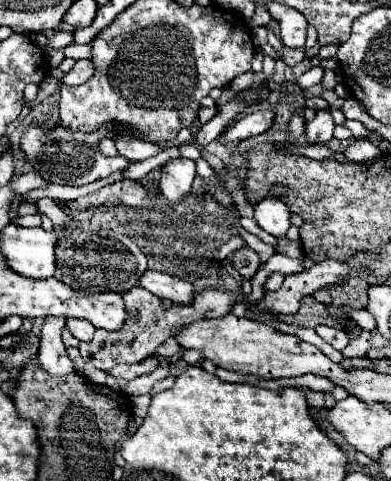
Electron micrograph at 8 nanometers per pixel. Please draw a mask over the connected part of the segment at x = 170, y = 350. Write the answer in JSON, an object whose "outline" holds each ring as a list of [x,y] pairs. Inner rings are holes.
{"outline":[[[169,338],[167,342],[163,342],[163,344],[157,348],[157,356],[163,356],[163,358],[175,356],[177,352],[181,352],[181,346],[175,342],[175,338]]]}

